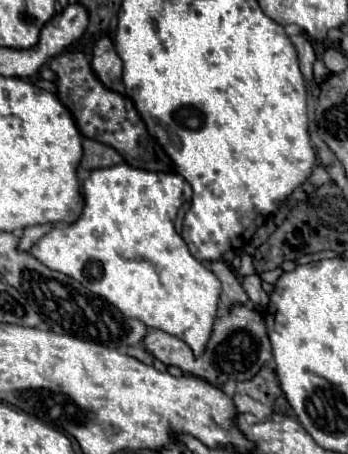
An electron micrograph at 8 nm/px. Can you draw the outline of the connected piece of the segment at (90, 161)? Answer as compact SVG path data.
M93 139L83 141L83 161L81 161L81 165L85 169L103 169L103 167L119 165L119 163L123 163L123 157L113 147L107 147L107 145L93 141Z

